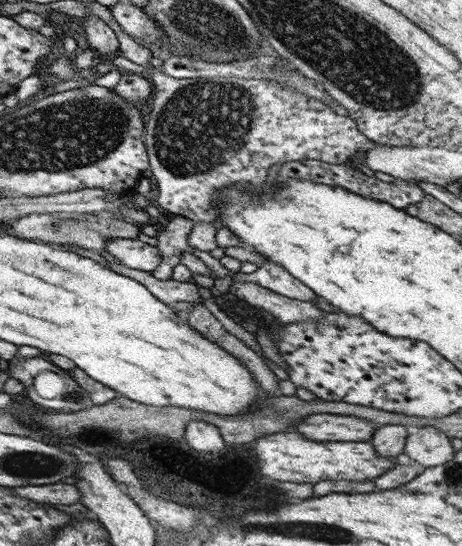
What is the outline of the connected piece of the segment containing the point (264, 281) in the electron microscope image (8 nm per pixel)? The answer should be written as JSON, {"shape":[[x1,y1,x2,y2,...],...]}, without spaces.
{"shape":[[265,259,265,264,261,264,257,271,243,279,294,300,311,302,315,305,319,300,313,290,301,283,299,279,294,279,284,267,275,265,275,262,269,259]]}

